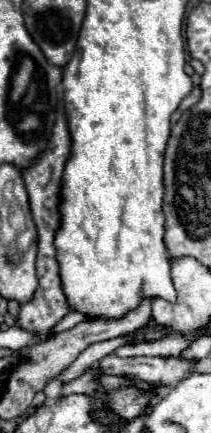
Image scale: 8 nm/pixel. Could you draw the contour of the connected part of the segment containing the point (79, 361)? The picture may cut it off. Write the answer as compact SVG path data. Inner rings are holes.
M120 336L120 338L114 338L114 340L106 340L106 342L90 344L90 348L86 348L86 350L84 350L76 360L74 360L74 364L72 364L68 370L64 370L64 372L60 374L60 378L62 378L64 382L70 382L70 380L82 376L86 368L96 366L100 358L112 354L118 346L124 346L128 340L130 340L128 336Z

